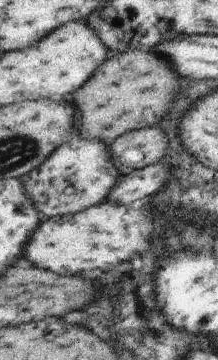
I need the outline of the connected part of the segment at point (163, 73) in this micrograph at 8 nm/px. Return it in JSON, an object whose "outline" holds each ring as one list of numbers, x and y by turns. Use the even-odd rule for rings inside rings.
{"outline":[[139,49,109,55,81,89,71,93,75,111,73,129,79,133,79,138,99,140,108,146,115,137,131,129,157,123,163,111,170,108,173,93,177,93,177,81,167,61]]}

